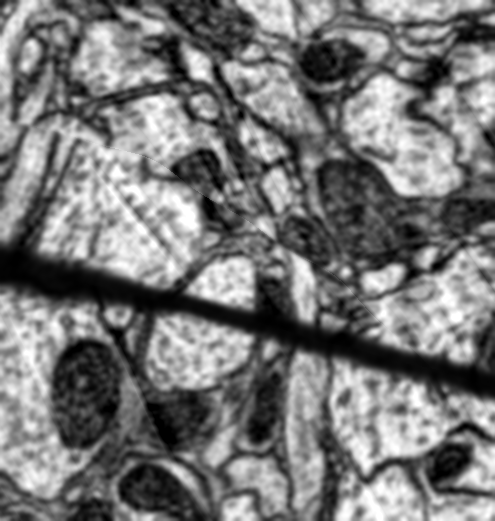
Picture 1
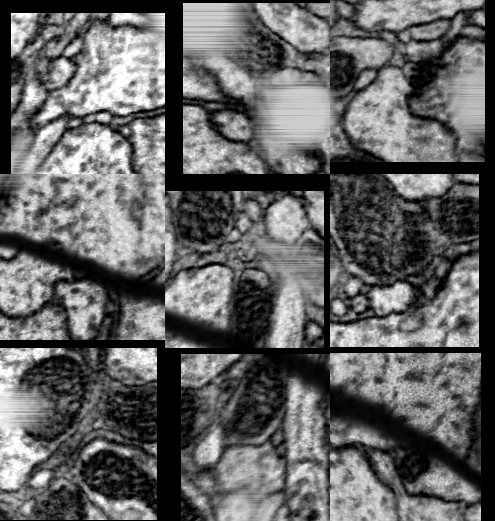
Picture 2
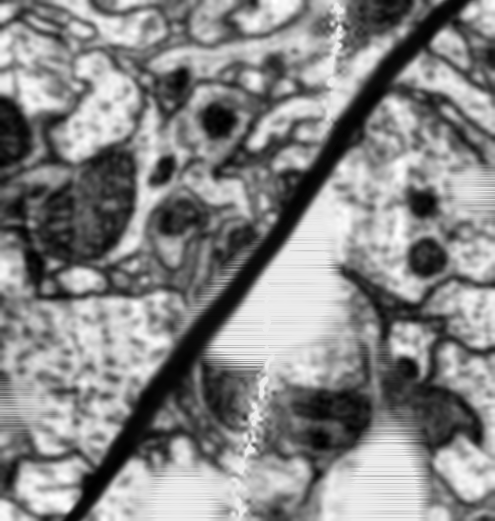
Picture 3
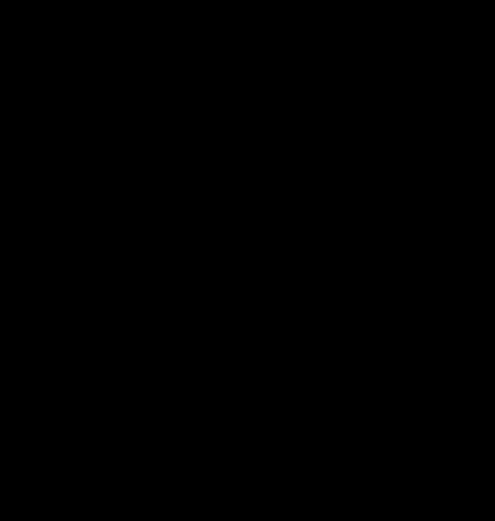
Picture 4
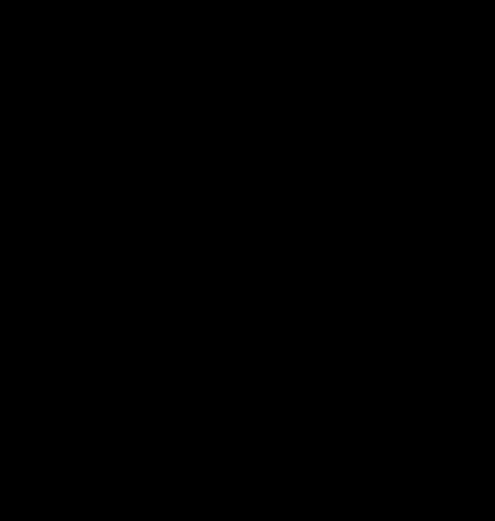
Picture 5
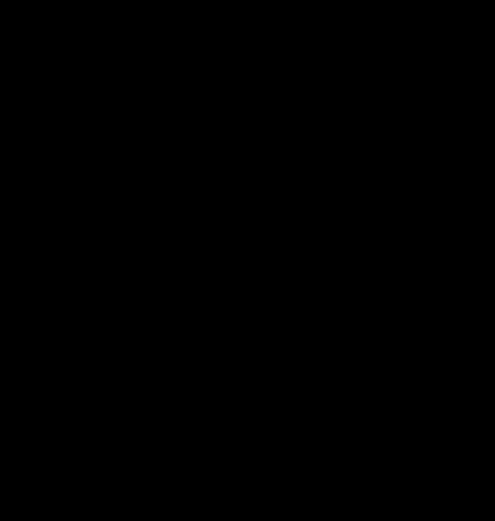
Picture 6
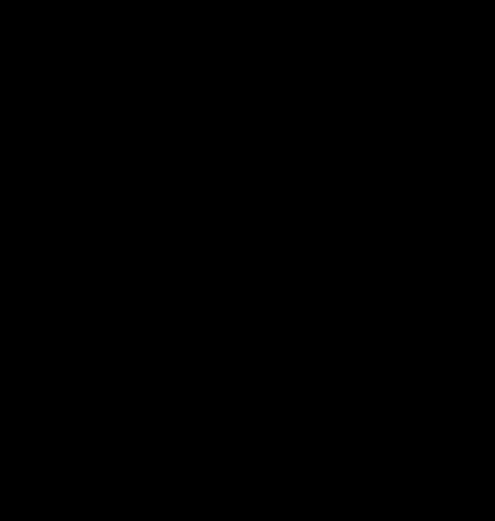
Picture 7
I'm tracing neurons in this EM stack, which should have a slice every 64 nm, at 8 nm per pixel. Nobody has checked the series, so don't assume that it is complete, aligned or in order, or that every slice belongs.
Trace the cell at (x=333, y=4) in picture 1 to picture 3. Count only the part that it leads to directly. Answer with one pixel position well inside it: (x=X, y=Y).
(x=205, y=25)

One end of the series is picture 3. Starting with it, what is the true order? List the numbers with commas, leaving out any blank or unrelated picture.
3, 2, 1

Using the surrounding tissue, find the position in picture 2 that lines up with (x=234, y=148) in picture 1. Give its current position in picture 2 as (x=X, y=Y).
(x=270, y=169)

